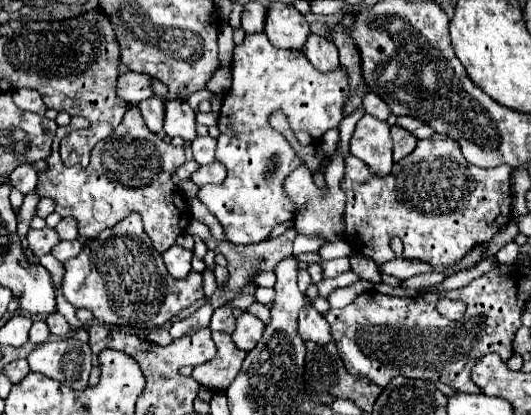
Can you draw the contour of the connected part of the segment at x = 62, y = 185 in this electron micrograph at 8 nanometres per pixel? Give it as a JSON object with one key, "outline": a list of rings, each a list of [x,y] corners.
{"outline":[[[127,105],[127,113],[113,133],[99,141],[91,151],[91,161],[85,171],[71,171],[57,157],[59,141],[75,129],[85,129],[89,123],[85,117],[71,117],[71,123],[57,129],[53,151],[45,159],[47,169],[37,175],[37,195],[55,201],[55,211],[61,217],[73,217],[79,225],[79,235],[95,239],[101,231],[115,227],[129,213],[143,217],[145,233],[153,241],[153,247],[163,253],[175,245],[177,235],[185,233],[191,221],[191,207],[181,197],[179,187],[173,183],[173,173],[185,161],[183,147],[165,143],[159,135],[149,131],[141,119],[137,105]]]}

